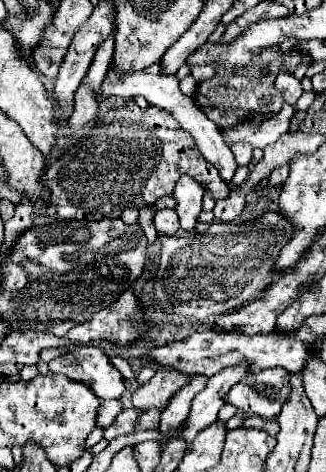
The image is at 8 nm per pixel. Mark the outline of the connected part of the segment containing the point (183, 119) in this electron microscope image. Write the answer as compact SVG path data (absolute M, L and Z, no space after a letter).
M158 63L144 69L144 71L138 71L134 75L128 75L128 77L116 77L116 75L106 75L104 79L104 85L100 89L100 97L146 97L150 105L156 105L160 109L166 109L178 123L184 131L188 131L196 145L198 145L198 151L204 155L204 159L208 163L212 163L218 171L220 171L220 177L224 181L230 181L234 177L234 171L236 171L236 161L234 161L234 155L230 151L230 147L224 143L222 135L220 135L220 129L216 127L214 121L210 121L206 117L206 113L202 109L198 109L192 101L192 97L186 97L180 87L178 87L178 79L174 75L170 77L158 77L160 71L158 71Z

